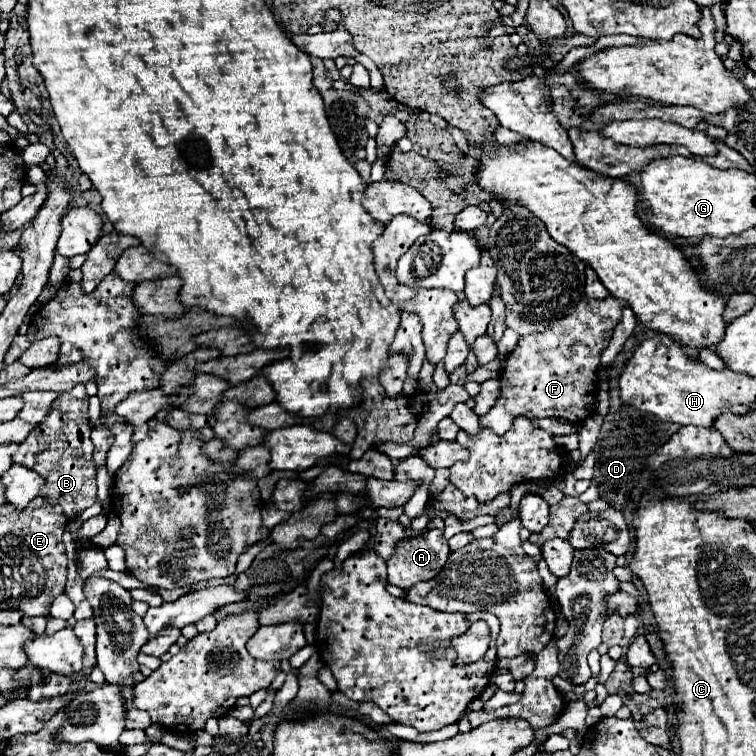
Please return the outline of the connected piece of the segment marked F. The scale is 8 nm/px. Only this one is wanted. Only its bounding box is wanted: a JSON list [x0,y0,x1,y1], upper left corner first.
[480,297,628,435]

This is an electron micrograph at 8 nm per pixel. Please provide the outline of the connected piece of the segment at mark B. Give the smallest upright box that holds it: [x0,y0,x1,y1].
[12,383,96,519]

